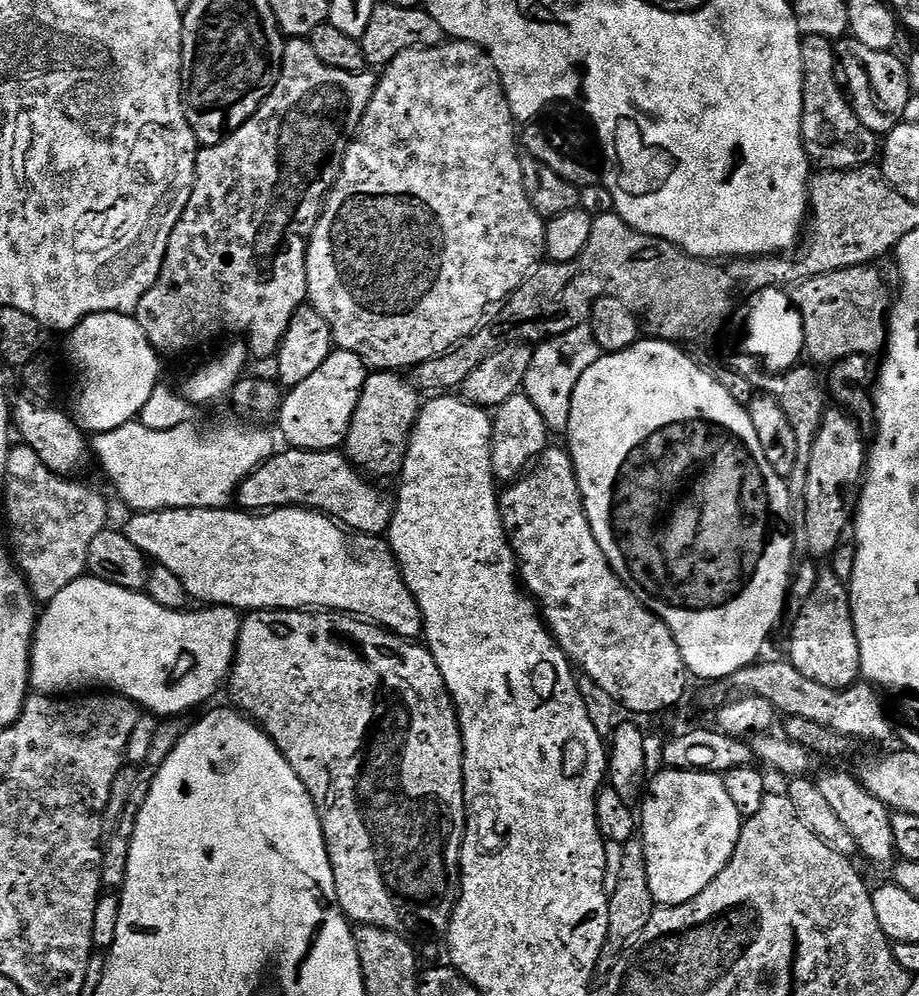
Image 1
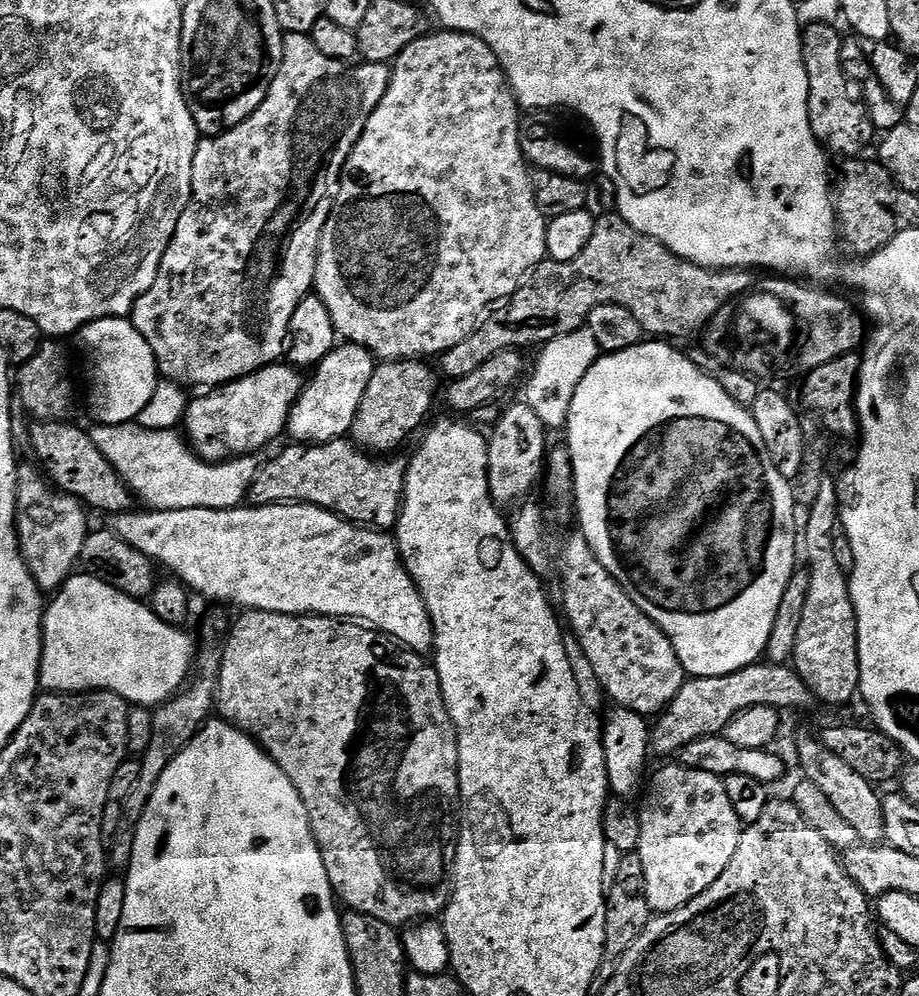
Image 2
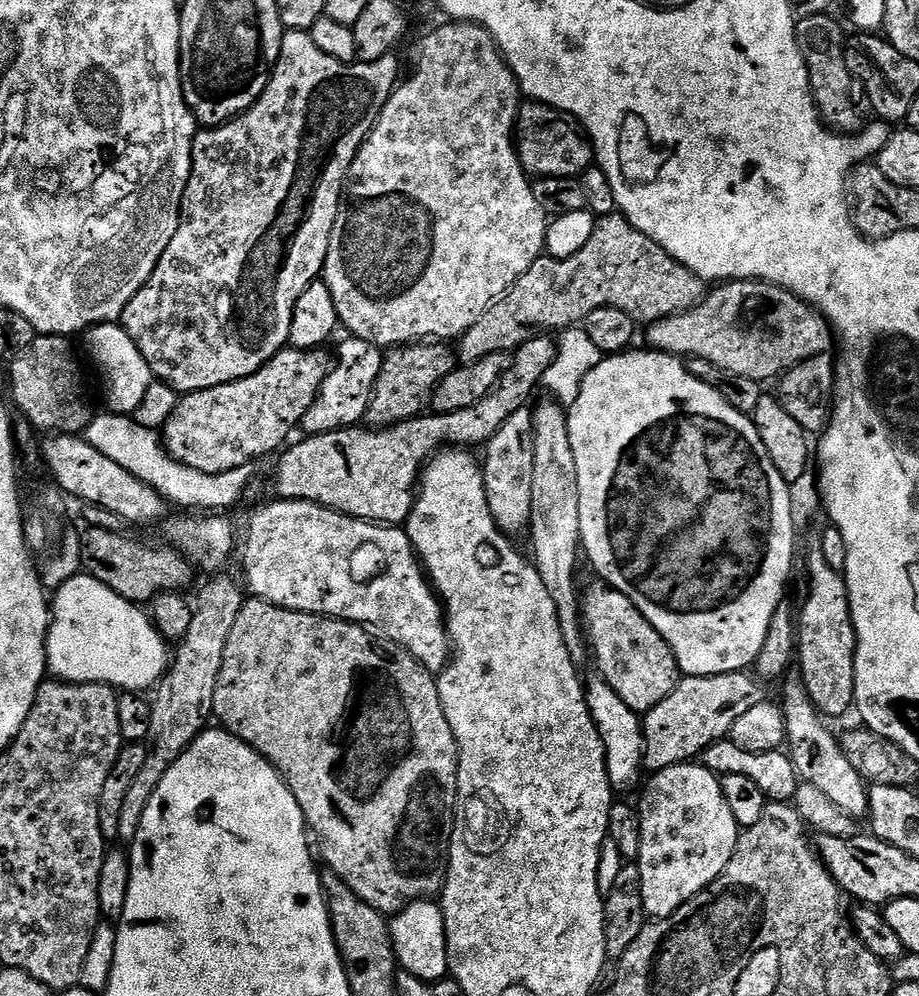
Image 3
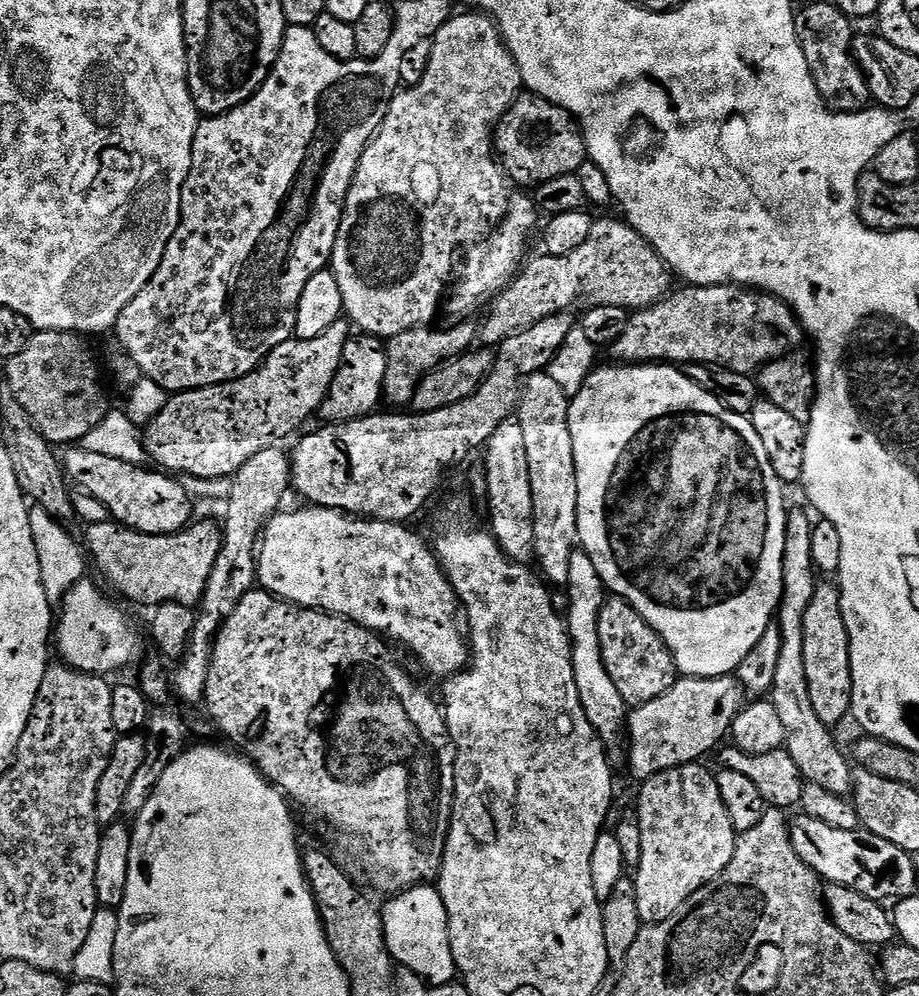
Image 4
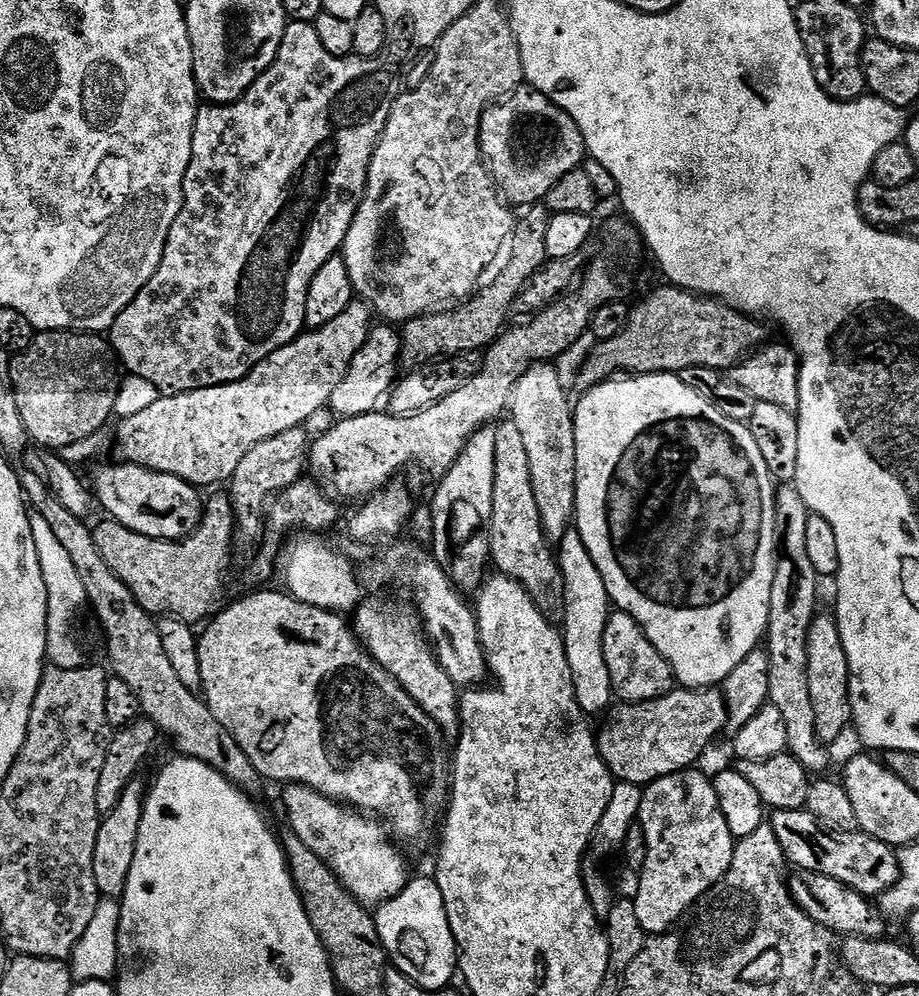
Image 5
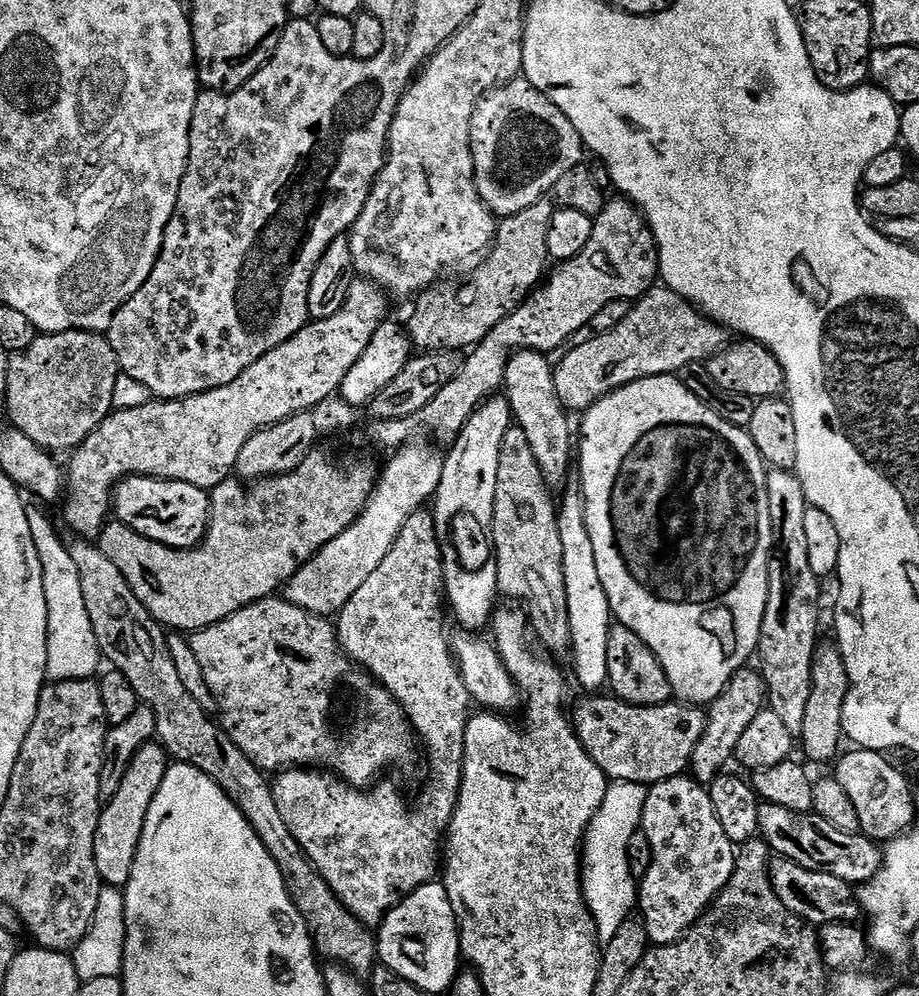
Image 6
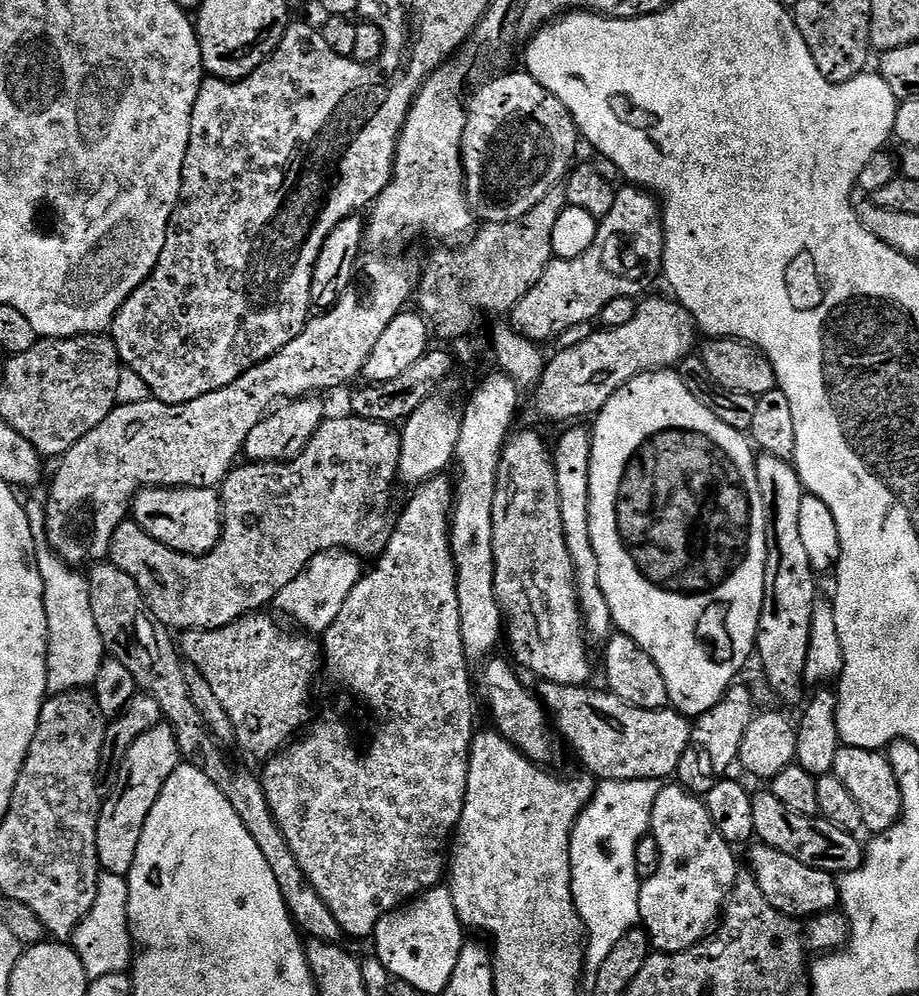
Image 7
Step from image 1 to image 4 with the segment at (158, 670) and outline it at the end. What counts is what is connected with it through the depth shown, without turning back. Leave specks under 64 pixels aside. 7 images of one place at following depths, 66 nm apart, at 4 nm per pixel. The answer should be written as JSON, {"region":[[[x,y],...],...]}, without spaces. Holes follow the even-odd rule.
{"region":[[[88,583],[75,584],[59,609],[58,623],[54,628],[54,644],[60,647],[59,659],[79,672],[109,674],[119,668],[128,668],[140,656],[136,636],[127,618]]]}

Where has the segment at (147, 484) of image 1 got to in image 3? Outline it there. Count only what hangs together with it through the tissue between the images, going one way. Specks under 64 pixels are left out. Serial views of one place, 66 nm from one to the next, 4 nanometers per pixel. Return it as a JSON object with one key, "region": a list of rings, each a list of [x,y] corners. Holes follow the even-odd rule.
{"region":[[[102,412],[102,415],[95,415],[84,431],[84,438],[100,454],[158,490],[169,505],[176,507],[177,504],[180,510],[228,510],[224,508],[232,508],[240,499],[245,499],[248,486],[254,480],[251,467],[226,470],[222,474],[202,474],[202,470],[178,462],[165,451],[155,429],[143,427],[126,414]]]}

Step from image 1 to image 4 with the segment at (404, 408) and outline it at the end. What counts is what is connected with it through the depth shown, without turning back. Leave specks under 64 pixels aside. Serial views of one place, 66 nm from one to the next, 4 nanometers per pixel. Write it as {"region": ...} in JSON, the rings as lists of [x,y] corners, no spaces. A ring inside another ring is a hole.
{"region":[[[456,322],[453,323],[456,324],[453,328],[444,329],[436,328],[437,326],[411,328],[387,341],[386,378],[384,379],[384,395],[382,397],[385,405],[411,405],[420,380],[425,374],[433,372],[436,368],[441,368],[447,360],[464,355],[477,343],[477,325],[464,323],[468,322]]]}

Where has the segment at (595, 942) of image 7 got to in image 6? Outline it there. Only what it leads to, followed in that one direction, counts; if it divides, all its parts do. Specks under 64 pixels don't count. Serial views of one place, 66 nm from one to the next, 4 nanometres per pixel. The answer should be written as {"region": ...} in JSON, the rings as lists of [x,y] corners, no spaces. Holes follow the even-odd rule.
{"region":[[[617,780],[609,783],[606,798],[602,798],[602,806],[598,806],[598,814],[590,822],[588,831],[584,833],[582,845],[582,884],[584,900],[595,903],[598,896],[605,896],[608,905],[603,916],[597,919],[596,932],[601,941],[607,942],[618,934],[620,927],[633,915],[634,905],[638,900],[638,884],[630,874],[628,847],[630,838],[641,831],[646,810],[648,788],[642,784]]]}

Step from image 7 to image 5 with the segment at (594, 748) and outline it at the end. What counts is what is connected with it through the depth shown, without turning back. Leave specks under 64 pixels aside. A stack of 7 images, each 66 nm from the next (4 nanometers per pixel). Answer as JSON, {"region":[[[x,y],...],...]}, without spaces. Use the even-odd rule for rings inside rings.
{"region":[[[680,686],[657,700],[641,704],[621,703],[619,707],[607,717],[609,720],[598,728],[598,743],[600,757],[612,771],[613,777],[626,784],[647,786],[653,784],[658,778],[666,778],[666,774],[682,772],[686,768],[693,767],[697,763],[695,760],[711,746],[712,739],[720,731],[722,733],[725,731],[728,723],[728,707],[724,701],[724,693],[716,688]]]}

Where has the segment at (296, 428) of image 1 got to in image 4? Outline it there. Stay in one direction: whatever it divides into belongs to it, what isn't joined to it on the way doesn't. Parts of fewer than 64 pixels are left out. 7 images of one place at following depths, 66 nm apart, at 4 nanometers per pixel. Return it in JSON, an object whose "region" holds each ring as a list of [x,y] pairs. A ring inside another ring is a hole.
{"region":[[[367,334],[353,335],[346,342],[346,350],[342,354],[342,362],[338,374],[328,391],[319,415],[328,422],[357,420],[363,416],[371,416],[381,407],[384,395],[384,379],[386,378],[385,341],[378,336]]]}

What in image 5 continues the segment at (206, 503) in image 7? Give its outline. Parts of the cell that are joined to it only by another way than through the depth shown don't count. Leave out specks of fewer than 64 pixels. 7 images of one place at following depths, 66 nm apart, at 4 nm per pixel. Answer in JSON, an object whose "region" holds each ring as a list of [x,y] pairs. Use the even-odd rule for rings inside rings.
{"region":[[[116,462],[113,468],[97,470],[94,496],[111,519],[138,534],[146,534],[146,538],[185,540],[199,528],[204,517],[205,501],[195,484],[174,478],[174,474],[162,474],[127,462]]]}

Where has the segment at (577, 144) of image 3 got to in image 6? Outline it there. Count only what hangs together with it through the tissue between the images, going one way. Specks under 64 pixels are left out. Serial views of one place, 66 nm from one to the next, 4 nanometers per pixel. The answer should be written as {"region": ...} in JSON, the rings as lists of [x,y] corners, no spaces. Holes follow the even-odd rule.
{"region":[[[526,78],[498,86],[480,99],[470,122],[470,146],[480,196],[484,205],[500,218],[518,214],[518,210],[526,210],[526,206],[534,206],[534,202],[545,199],[555,189],[558,178],[581,167],[583,160],[580,159],[586,156],[584,139],[570,122],[567,111],[554,106],[551,95],[538,90]]]}

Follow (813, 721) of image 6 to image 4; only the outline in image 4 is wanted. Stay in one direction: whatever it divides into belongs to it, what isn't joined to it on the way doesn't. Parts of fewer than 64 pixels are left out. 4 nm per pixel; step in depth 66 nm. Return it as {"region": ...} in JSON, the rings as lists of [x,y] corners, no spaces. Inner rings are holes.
{"region":[[[817,583],[810,606],[806,606],[806,618],[802,618],[802,662],[806,662],[806,686],[818,718],[829,726],[847,721],[852,710],[850,638],[842,618],[840,590],[835,583]]]}

